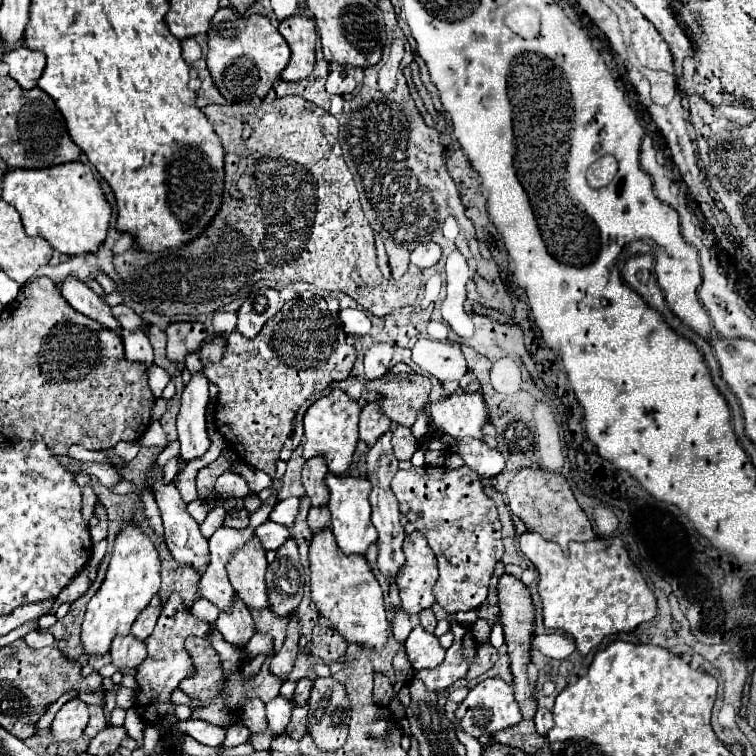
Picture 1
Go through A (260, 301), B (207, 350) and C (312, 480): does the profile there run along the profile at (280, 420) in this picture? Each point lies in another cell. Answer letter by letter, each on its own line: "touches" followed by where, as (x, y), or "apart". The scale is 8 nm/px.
A: touches (262, 328)
B: touches (222, 356)
C: apart

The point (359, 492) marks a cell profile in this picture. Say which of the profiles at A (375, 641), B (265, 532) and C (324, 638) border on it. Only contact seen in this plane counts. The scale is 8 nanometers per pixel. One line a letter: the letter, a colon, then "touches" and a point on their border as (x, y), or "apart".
A: touches (340, 547)
B: apart
C: apart

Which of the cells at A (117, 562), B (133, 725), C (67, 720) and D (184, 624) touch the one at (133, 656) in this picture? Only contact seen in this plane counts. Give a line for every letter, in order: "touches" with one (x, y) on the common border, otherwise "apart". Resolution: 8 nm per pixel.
A: touches (114, 638)
B: apart
C: apart
D: touches (145, 655)

